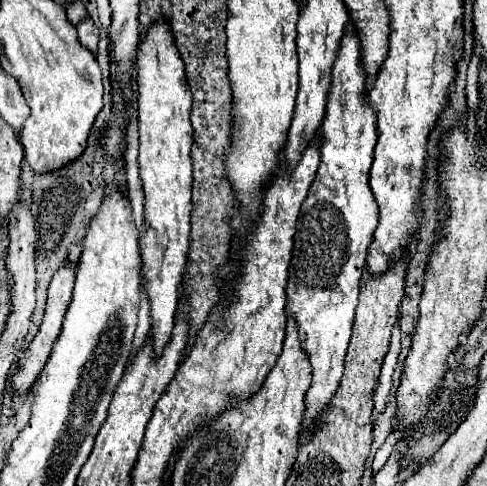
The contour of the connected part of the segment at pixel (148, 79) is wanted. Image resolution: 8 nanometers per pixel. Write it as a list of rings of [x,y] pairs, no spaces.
[[[157,24],[149,36],[145,36],[145,44],[139,44],[137,52],[137,84],[139,84],[139,176],[145,190],[145,226],[141,234],[141,260],[143,260],[143,278],[145,292],[149,296],[151,306],[151,330],[149,336],[153,340],[155,356],[161,356],[165,344],[171,340],[171,330],[175,326],[175,312],[179,304],[179,288],[187,268],[187,252],[189,252],[189,234],[191,234],[191,190],[193,190],[193,172],[189,150],[193,144],[193,128],[189,122],[191,112],[191,96],[185,84],[185,66],[181,64],[181,56],[177,46],[173,44],[173,36],[169,36],[169,28],[165,24]]]

